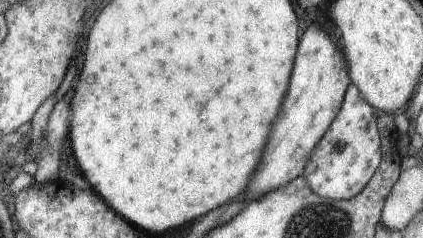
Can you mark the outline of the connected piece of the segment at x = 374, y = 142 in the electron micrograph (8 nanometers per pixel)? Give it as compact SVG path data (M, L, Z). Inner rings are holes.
M350 85L346 89L341 110L330 123L325 136L310 153L301 177L306 177L310 189L319 197L346 200L357 196L365 189L370 177L377 172L379 164L381 164L381 139L377 132L377 117L357 87Z

